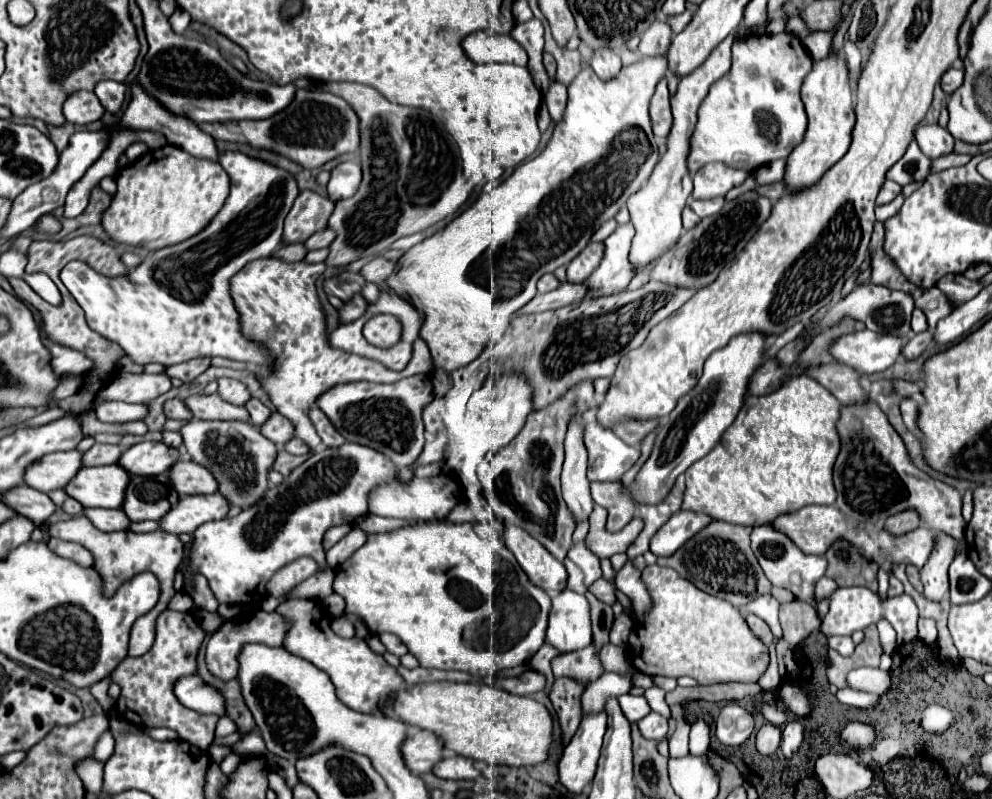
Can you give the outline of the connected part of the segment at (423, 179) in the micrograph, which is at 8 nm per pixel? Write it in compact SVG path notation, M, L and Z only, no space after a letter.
M347 80L315 82L316 87L349 102L359 116L361 134L359 164L363 178L359 190L355 196L339 200L327 222L335 232L335 240L329 244L329 256L325 258L329 268L379 256L379 252L387 250L397 238L423 232L461 208L473 190L473 182L461 174L461 156L455 140L443 132L443 124L427 110L393 106L393 102L385 100L371 86Z

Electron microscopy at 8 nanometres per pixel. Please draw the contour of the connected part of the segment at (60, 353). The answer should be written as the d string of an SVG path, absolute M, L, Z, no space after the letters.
M41 334L43 344L51 350L53 360L51 360L51 368L55 374L63 374L63 372L75 372L75 374L85 374L93 368L93 362L85 356L79 354L75 350L63 350L63 346L55 346L55 342L47 342L45 334Z

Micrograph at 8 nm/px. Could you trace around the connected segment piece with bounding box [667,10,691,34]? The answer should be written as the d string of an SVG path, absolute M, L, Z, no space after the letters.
M685 10L681 16L675 16L675 18L667 18L667 24L671 26L671 30L675 32L675 34L679 34L687 24L689 24L689 20L691 20L691 12L689 10Z

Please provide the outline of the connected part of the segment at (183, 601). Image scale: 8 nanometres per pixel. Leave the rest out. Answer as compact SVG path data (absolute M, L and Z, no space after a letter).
M177 592L173 598L171 598L171 602L169 602L169 606L167 606L169 610L193 610L193 602L191 602L191 598L187 598L187 594L183 594L183 592Z

